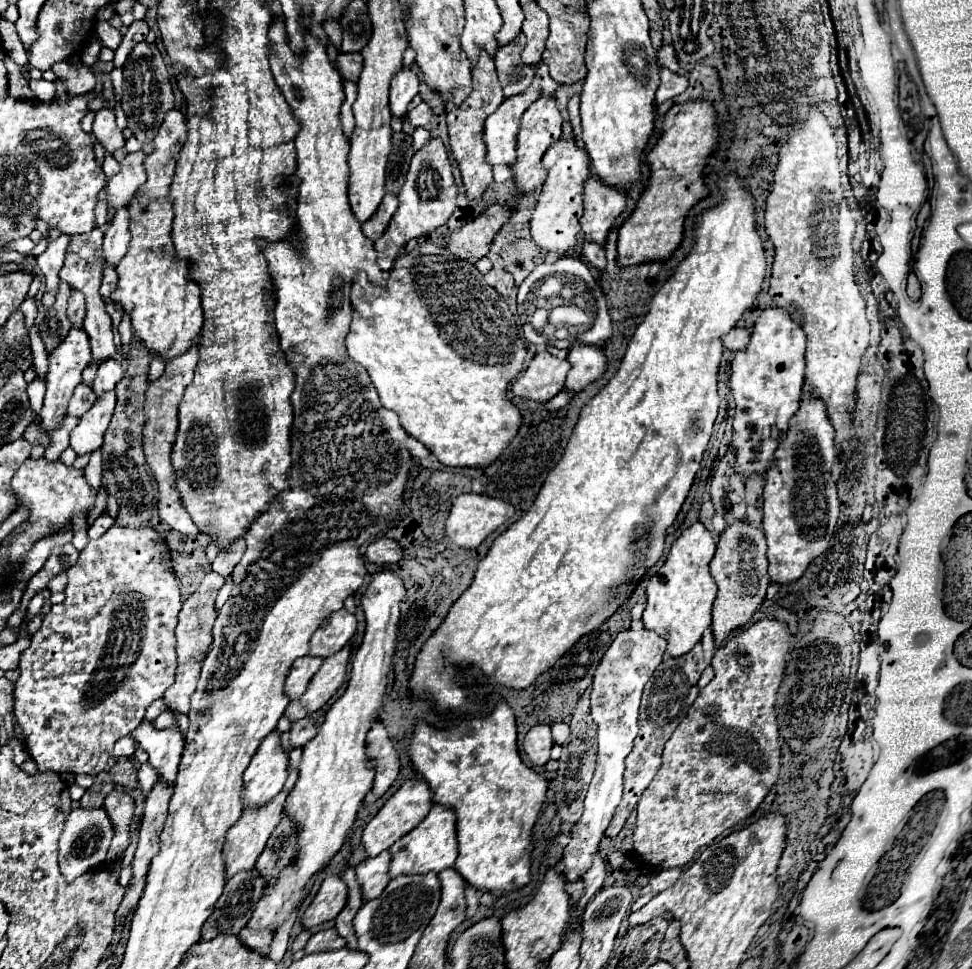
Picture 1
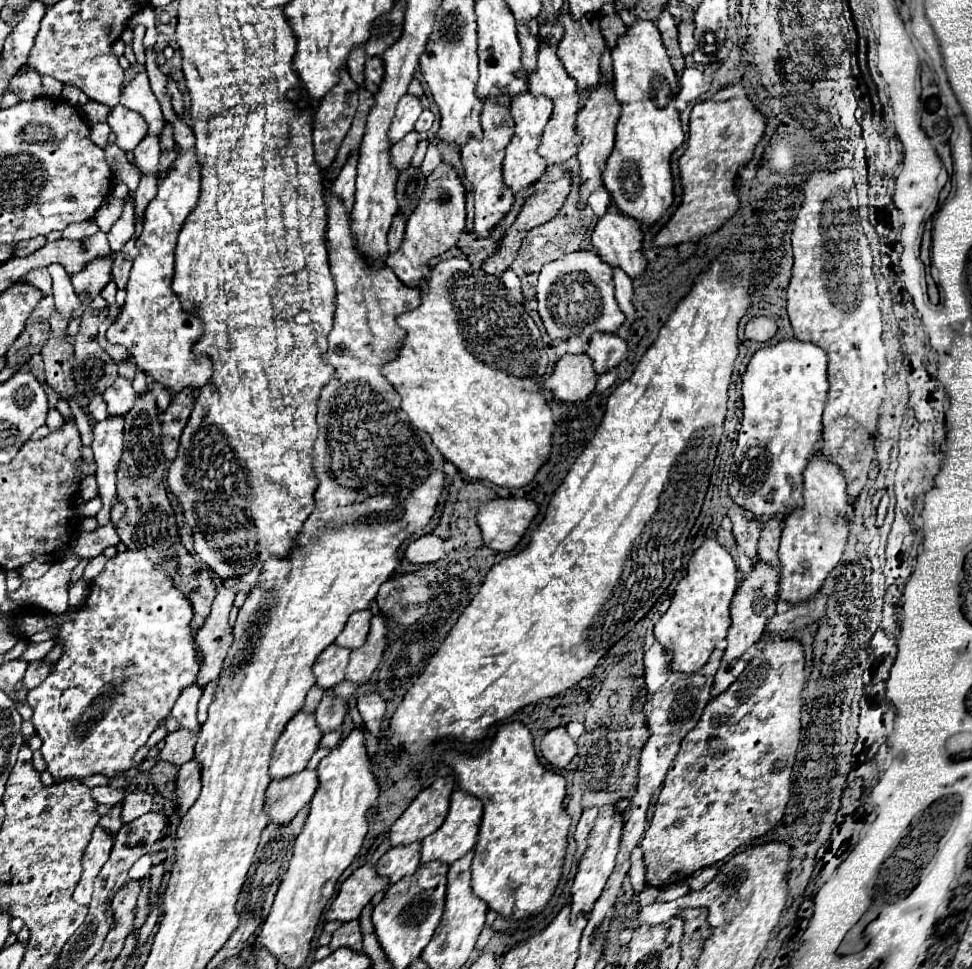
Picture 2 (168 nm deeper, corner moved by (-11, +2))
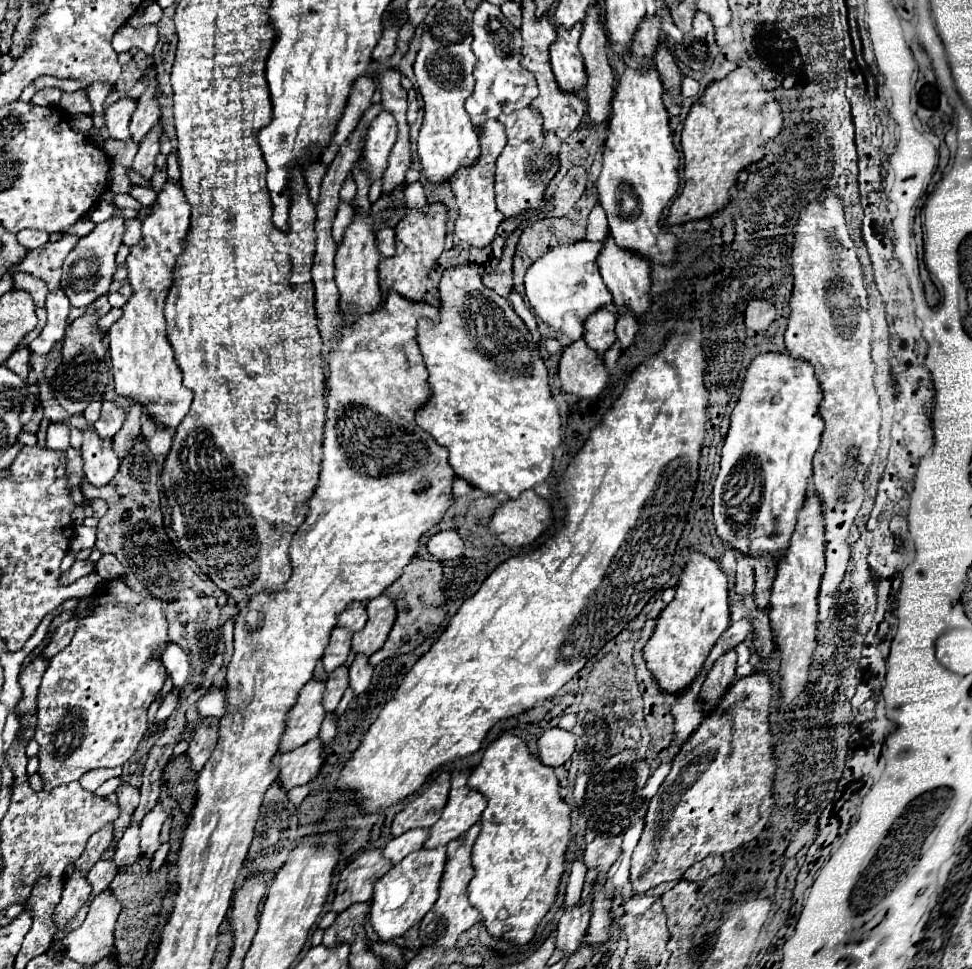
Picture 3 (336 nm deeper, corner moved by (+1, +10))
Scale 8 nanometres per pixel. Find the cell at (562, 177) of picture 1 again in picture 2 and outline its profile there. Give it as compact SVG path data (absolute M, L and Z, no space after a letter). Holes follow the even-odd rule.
M601 77L599 85L591 91L585 107L579 111L579 117L577 117L577 131L583 137L583 143L581 143L579 153L577 153L577 159L579 159L579 165L581 165L581 177L585 179L583 185L581 185L581 203L585 203L587 197L603 185L603 181L601 181L603 167L599 167L599 165L605 165L605 159L613 151L615 123L617 123L619 115L621 115L621 107L619 107L619 101L615 99L613 85L611 85L609 79Z

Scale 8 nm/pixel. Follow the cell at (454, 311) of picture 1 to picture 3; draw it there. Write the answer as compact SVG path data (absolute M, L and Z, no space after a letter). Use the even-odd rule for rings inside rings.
M457 265L457 267L447 267L441 275L441 281L439 281L439 319L433 321L433 319L419 319L417 323L417 343L419 343L419 349L421 349L421 355L423 355L423 361L425 361L425 367L429 371L429 399L419 407L419 411L415 411L415 421L419 427L423 427L425 431L429 431L433 435L433 439L447 447L449 451L449 463L453 467L453 471L465 479L467 483L487 491L487 493L497 493L497 491L503 491L507 497L511 499L517 499L521 491L525 489L533 489L537 483L545 481L549 471L551 471L551 465L553 465L553 457L555 457L555 449L559 447L561 443L561 417L559 417L559 409L557 409L557 403L553 401L551 397L551 389L549 389L549 383L547 383L547 367L539 355L539 347L537 347L537 341L533 339L533 333L529 331L529 327L521 321L521 317L513 311L511 303L499 295L495 295L495 291L489 291L483 283L481 283L481 277L479 273L475 273L471 267L465 267L465 265Z

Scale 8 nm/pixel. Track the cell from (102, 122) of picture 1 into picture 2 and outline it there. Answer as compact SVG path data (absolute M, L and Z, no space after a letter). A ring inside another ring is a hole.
M123 105L113 107L107 123L109 123L111 131L117 135L117 141L115 141L117 147L121 147L123 151L133 151L137 147L139 139L143 139L143 135L147 135L147 121L139 113L131 111Z

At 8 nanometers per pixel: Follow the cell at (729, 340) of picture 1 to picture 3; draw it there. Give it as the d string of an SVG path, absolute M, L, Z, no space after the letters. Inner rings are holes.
M765 299L749 301L745 309L745 327L751 331L765 331L775 319L775 307Z

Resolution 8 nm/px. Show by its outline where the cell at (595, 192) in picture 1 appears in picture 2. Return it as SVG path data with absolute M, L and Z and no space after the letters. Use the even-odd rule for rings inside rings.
M615 205L597 221L591 235L593 247L599 257L611 265L623 269L631 279L637 279L647 269L643 255L643 233L637 221L621 215Z

